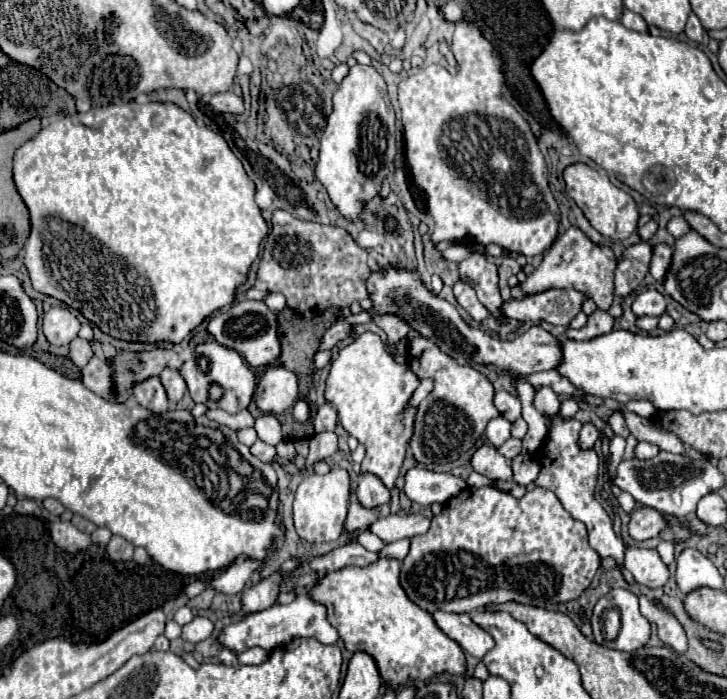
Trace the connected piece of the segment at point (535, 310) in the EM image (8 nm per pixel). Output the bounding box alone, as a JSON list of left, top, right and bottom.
[504,289,588,325]

